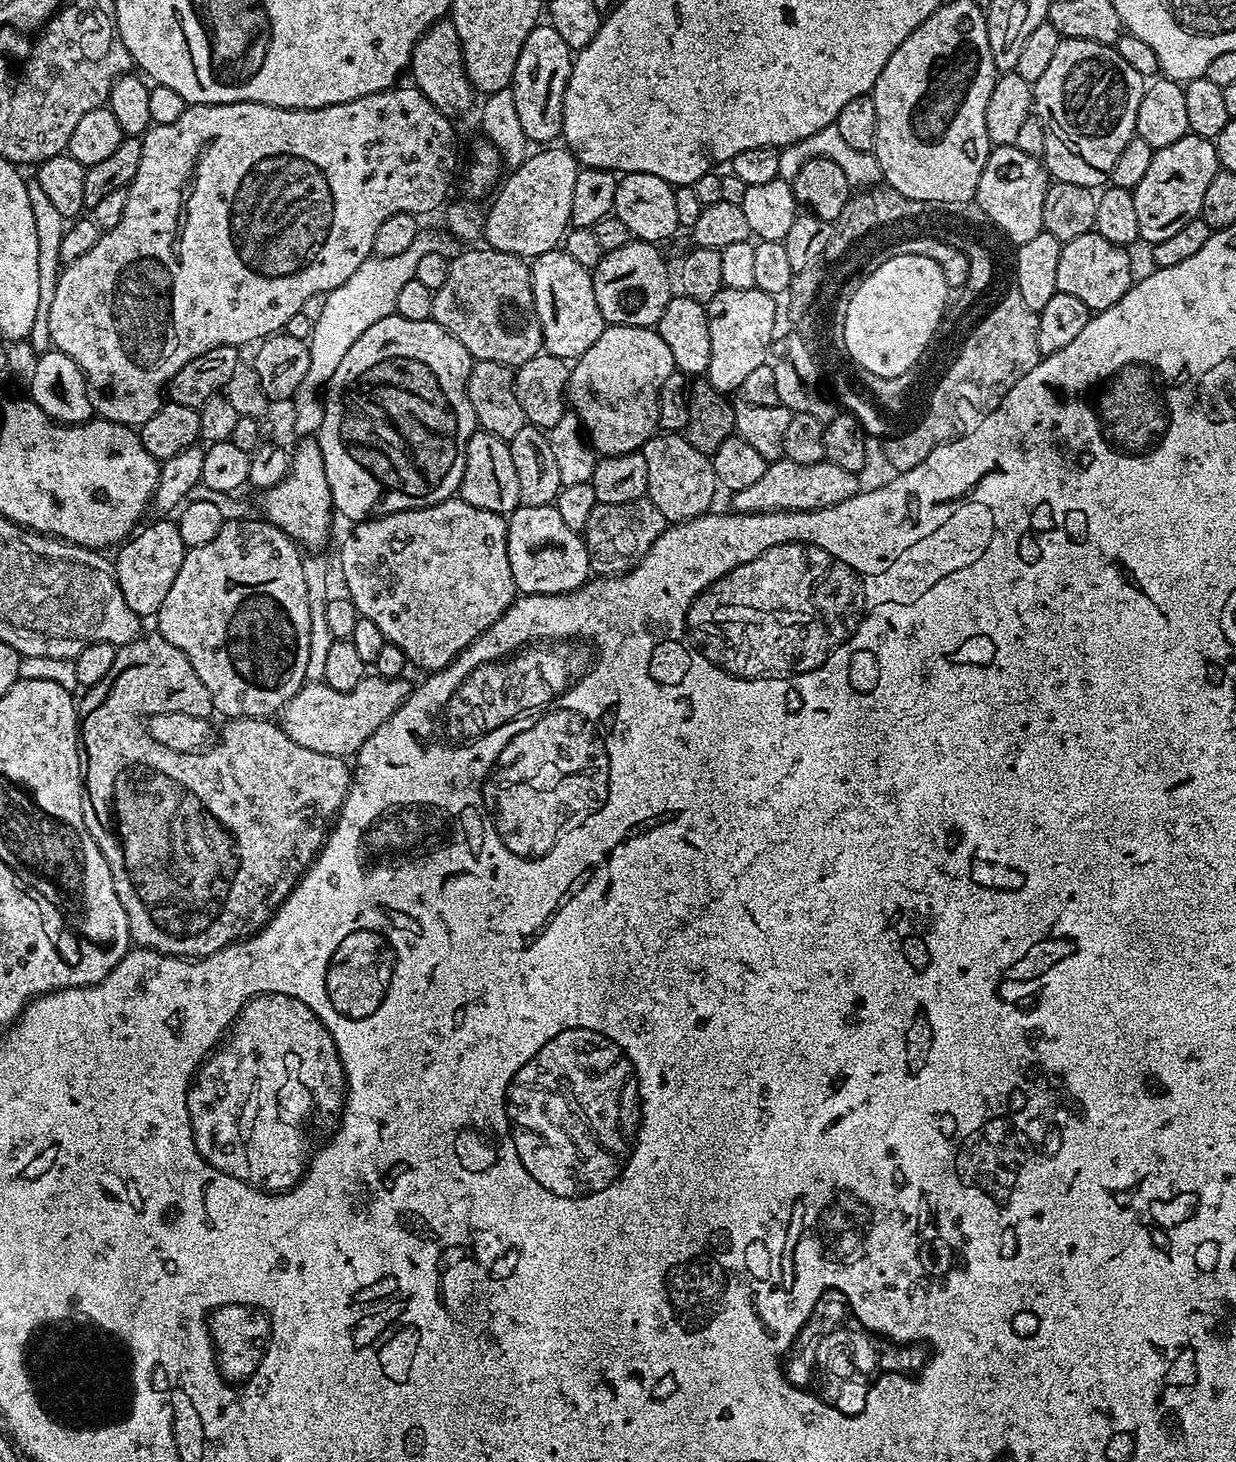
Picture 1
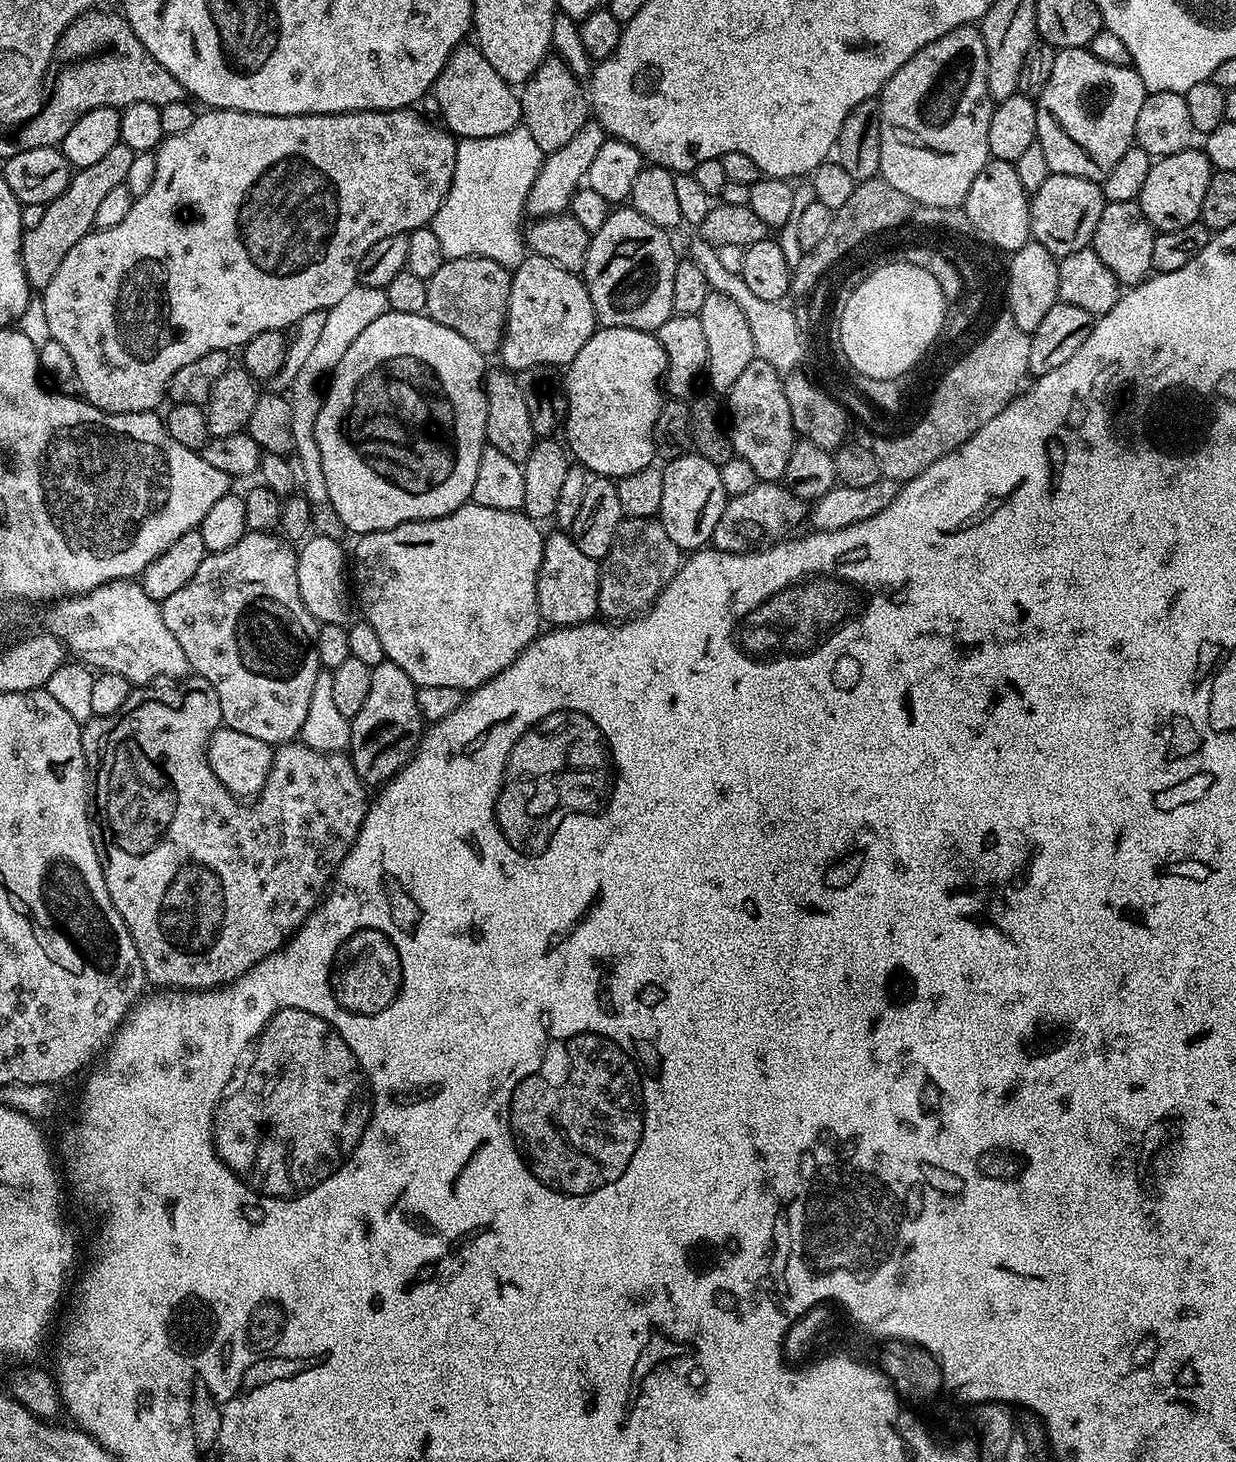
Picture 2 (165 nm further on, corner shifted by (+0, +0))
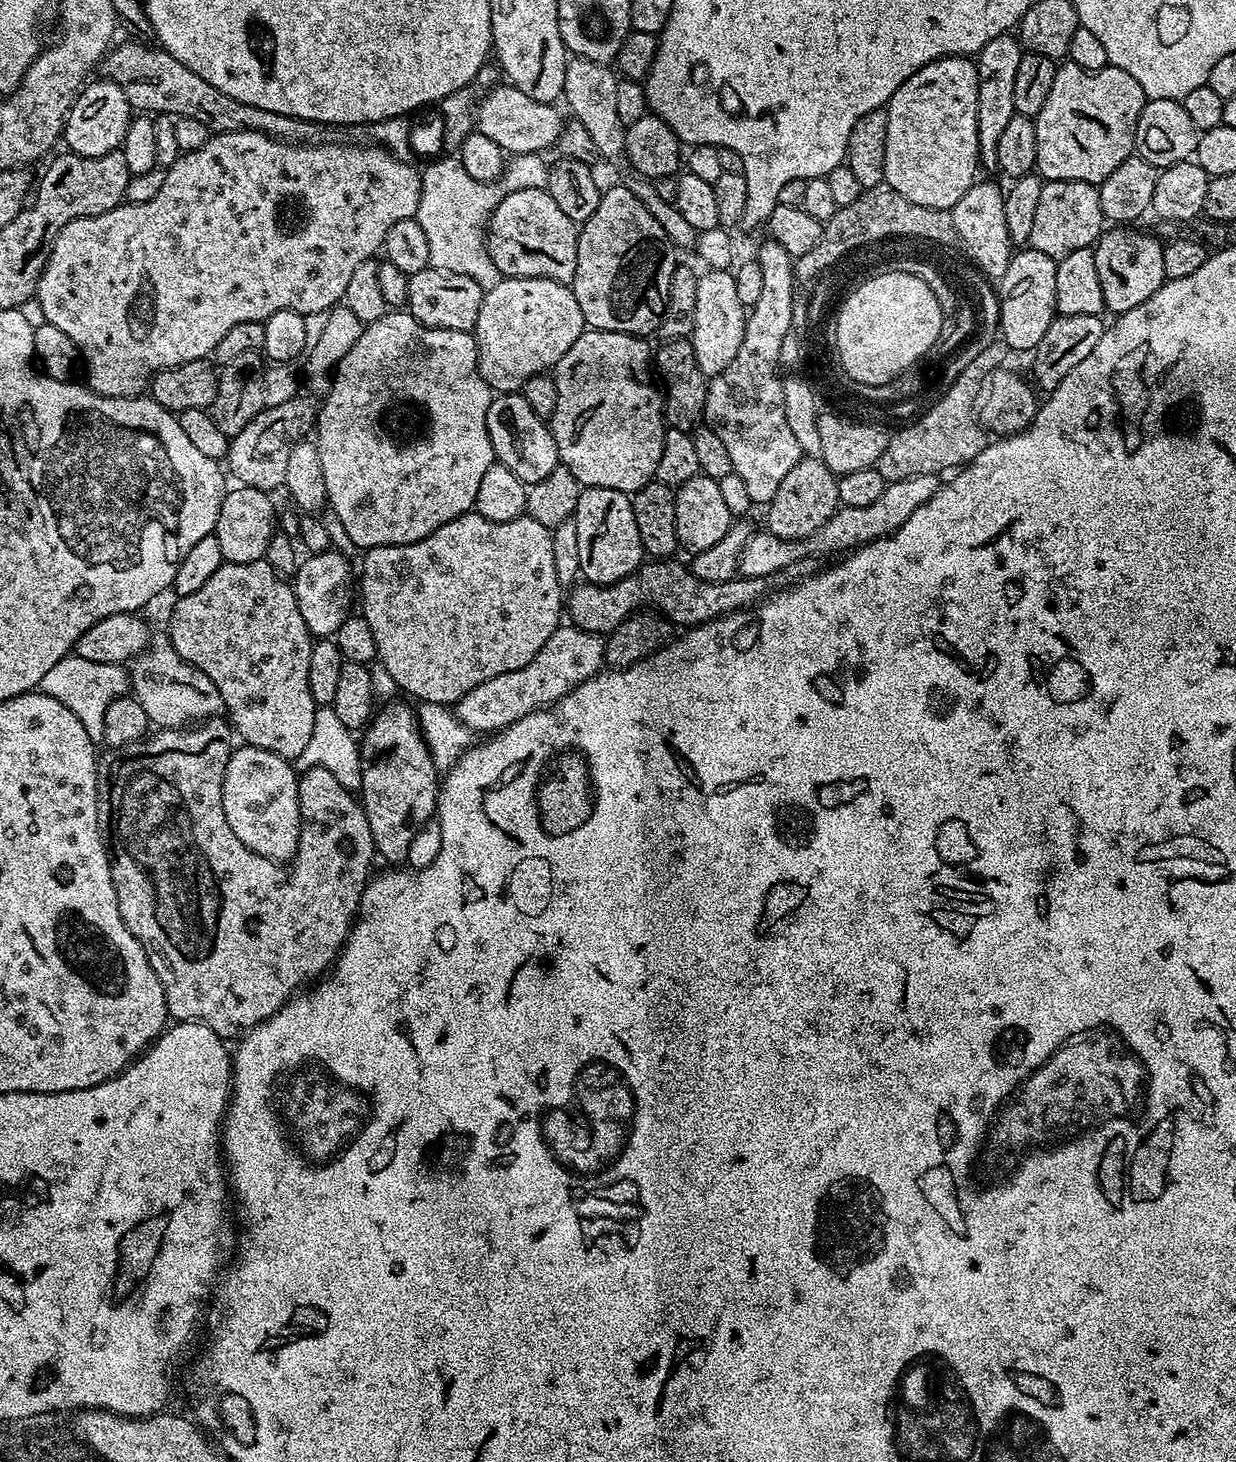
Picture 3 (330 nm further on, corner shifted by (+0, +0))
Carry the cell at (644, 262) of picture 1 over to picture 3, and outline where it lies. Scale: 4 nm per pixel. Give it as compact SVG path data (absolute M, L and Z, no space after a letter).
M627 186L605 187L600 193L598 210L579 225L578 231L578 266L570 287L574 298L578 298L578 310L582 310L585 325L597 332L625 332L641 338L647 337L647 332L655 333L668 305L670 277L678 263L678 249L666 238L666 230L658 226L654 214L634 198Z

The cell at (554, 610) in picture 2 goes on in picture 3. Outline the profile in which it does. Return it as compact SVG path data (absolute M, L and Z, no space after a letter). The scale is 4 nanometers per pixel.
M656 558L651 562L641 563L635 574L613 584L601 586L587 582L577 583L566 596L567 619L569 616L572 619L569 621L575 627L594 632L604 638L608 633L615 632L616 627L641 606L651 606L663 613L673 625L695 626L755 605L765 599L773 589L779 590L785 585L791 586L805 576L815 576L818 571L817 561L809 558L786 566L784 571L774 573L770 579L766 576L762 578L740 576L726 582L706 582L696 577L691 567L684 565L683 568L674 561L672 558Z

